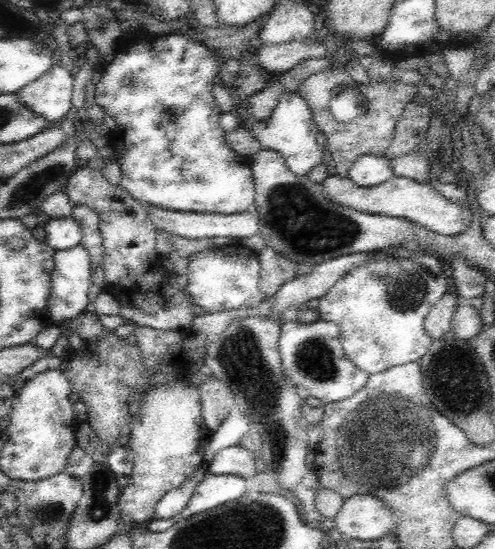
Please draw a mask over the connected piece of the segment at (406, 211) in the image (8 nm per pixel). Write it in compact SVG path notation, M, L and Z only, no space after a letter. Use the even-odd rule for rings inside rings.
M340 175L327 176L322 183L328 199L337 205L362 211L365 213L404 218L417 227L422 227L436 234L455 237L464 232L470 224L470 215L465 206L451 202L440 194L434 185L418 182L414 179L394 175L386 182L376 186L358 186L350 178Z

